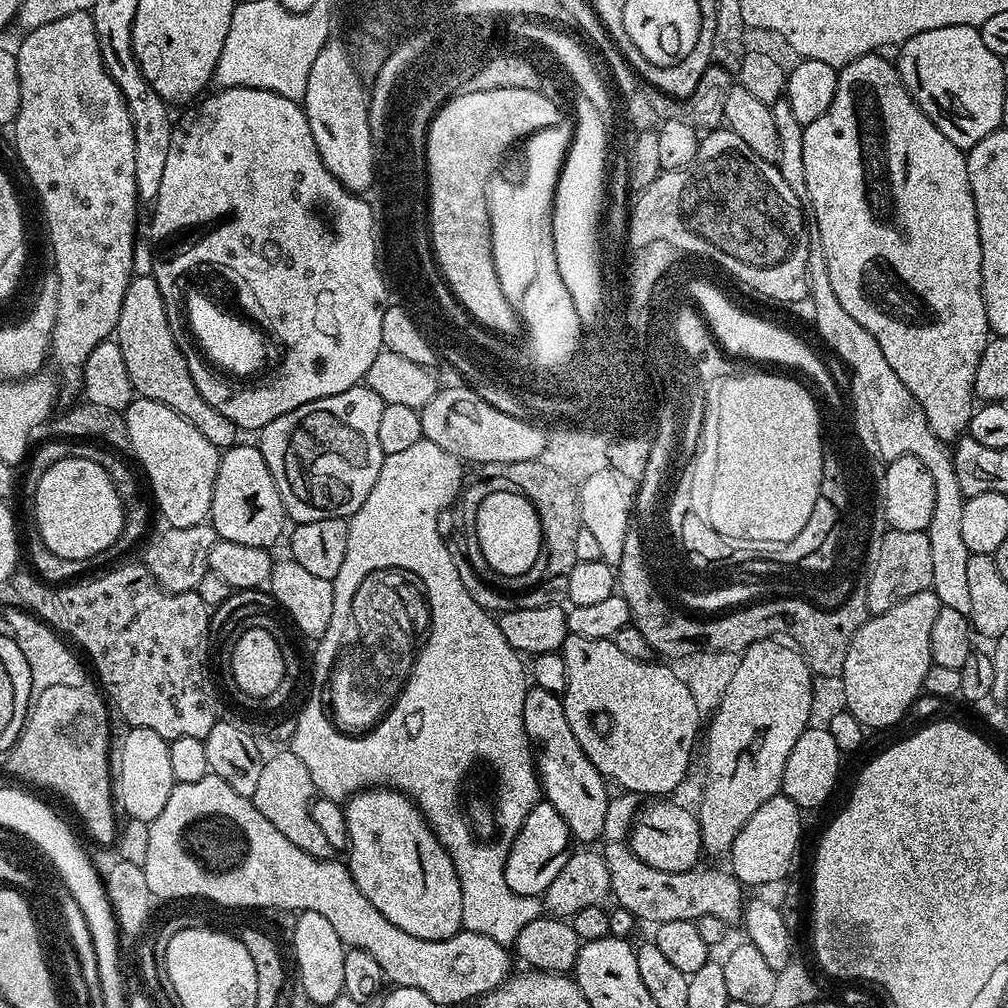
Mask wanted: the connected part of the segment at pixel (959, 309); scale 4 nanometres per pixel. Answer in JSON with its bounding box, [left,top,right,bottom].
[802,54,990,442]

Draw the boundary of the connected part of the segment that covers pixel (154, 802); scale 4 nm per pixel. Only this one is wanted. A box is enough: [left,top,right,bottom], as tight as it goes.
[110,728,174,822]

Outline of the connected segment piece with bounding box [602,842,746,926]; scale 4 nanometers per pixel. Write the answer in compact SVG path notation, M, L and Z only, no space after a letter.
M608 842L605 845L605 848L602 848L602 855L610 870L611 895L614 900L616 896L615 903L630 910L630 914L634 914L637 921L649 920L649 925L655 926L679 920L695 922L703 916L713 916L722 918L725 925L732 926L735 920L737 923L743 917L745 889L731 871L715 872L712 868L706 869L705 872L654 870L654 866L642 862L642 858L635 856L627 843Z

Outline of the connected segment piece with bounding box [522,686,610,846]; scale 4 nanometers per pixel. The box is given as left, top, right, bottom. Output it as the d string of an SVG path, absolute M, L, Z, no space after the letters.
M535 686L529 687L524 695L522 718L524 729L534 749L543 799L550 806L554 806L558 814L562 814L562 820L566 822L573 841L580 843L581 840L584 843L581 845L591 845L588 844L591 840L604 836L606 810L610 799L606 778L597 770L594 762L586 758L582 746L578 746L578 738L571 736L570 722L566 722L564 702L557 693Z

